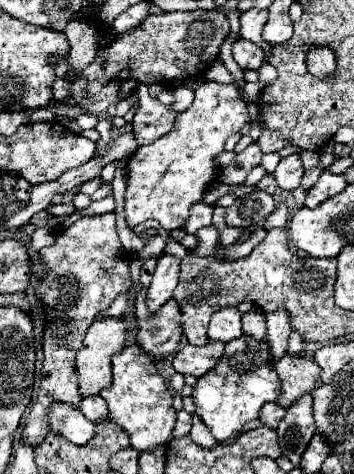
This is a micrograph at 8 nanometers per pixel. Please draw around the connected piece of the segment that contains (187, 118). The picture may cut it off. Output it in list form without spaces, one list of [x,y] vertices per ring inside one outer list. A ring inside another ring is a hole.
[[[204,80],[194,102],[176,114],[174,128],[148,146],[140,146],[128,160],[126,222],[130,228],[154,220],[164,230],[182,228],[192,204],[202,200],[210,182],[218,174],[216,156],[224,152],[224,142],[250,122],[246,102],[234,84]]]

